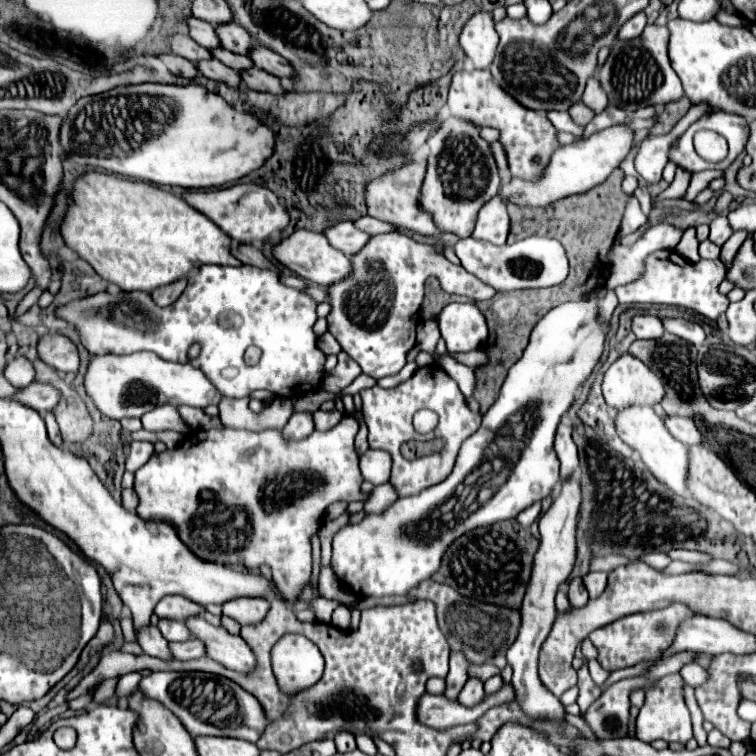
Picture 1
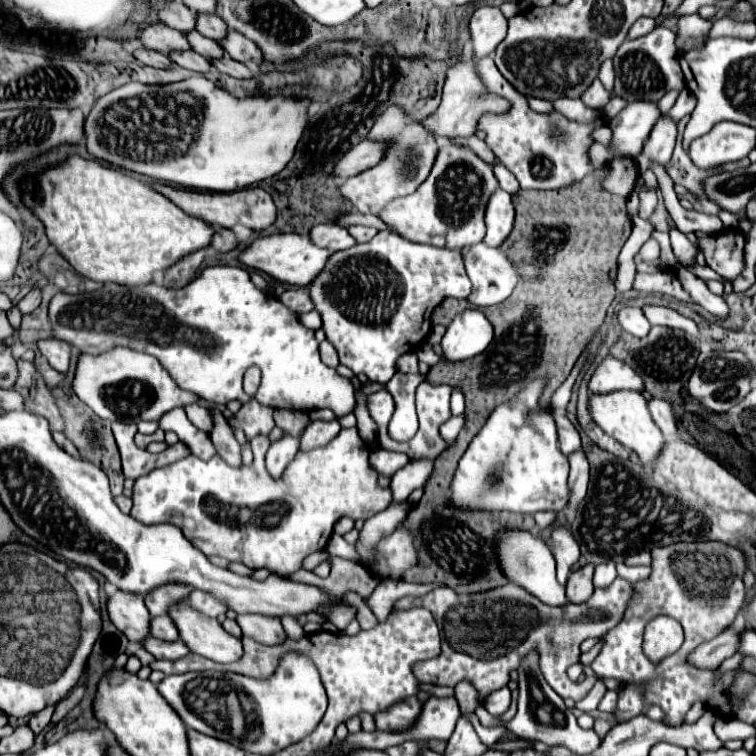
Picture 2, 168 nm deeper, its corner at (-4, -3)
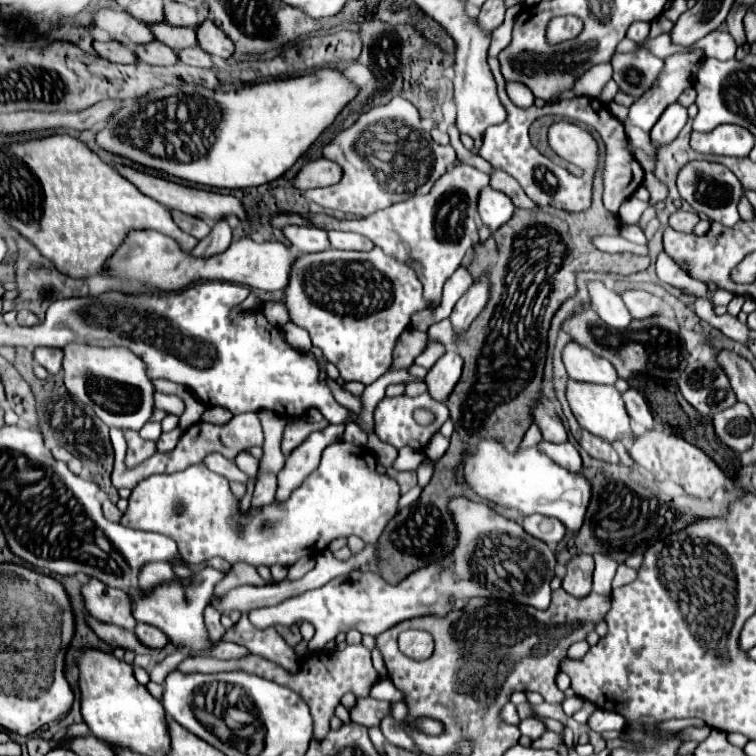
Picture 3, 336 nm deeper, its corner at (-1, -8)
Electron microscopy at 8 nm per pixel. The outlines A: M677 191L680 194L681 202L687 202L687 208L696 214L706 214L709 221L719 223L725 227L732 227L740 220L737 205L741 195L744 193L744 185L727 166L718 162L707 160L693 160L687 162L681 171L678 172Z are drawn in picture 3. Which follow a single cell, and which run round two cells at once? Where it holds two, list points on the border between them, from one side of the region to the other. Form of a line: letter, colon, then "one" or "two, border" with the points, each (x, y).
A: one

